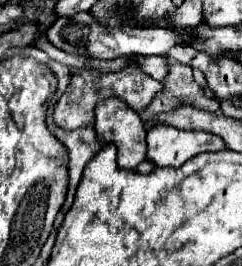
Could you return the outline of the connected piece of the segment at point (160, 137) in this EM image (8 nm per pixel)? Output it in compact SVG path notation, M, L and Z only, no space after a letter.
M158 124L148 130L148 160L156 166L182 166L186 160L202 152L226 150L220 136L192 130L178 130L166 124Z

